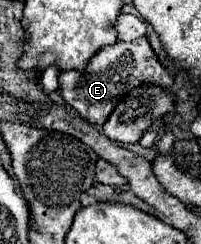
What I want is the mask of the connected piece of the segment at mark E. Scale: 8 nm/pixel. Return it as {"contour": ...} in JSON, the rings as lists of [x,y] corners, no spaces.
{"contour":[[[146,36],[134,40],[134,42],[124,42],[124,44],[112,44],[112,46],[104,46],[102,50],[98,50],[90,62],[88,62],[88,70],[62,70],[58,76],[60,82],[60,94],[64,98],[64,102],[74,108],[84,120],[88,120],[90,124],[102,126],[108,116],[112,114],[112,110],[116,108],[116,104],[130,94],[132,88],[144,86],[144,84],[156,84],[162,88],[170,88],[174,78],[168,74],[168,70],[158,62],[156,54],[152,52]]]}

